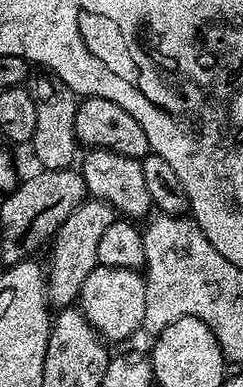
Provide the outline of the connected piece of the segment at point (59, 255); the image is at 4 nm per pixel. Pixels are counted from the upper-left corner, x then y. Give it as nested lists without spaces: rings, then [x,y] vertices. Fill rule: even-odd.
[[[85,198],[78,210],[74,210],[74,214],[70,214],[66,222],[62,222],[62,226],[50,241],[52,253],[48,256],[48,264],[46,260],[48,299],[53,309],[71,308],[79,301],[82,282],[86,282],[90,270],[98,267],[98,241],[102,238],[106,226],[113,224],[117,218],[116,209],[106,202]]]

